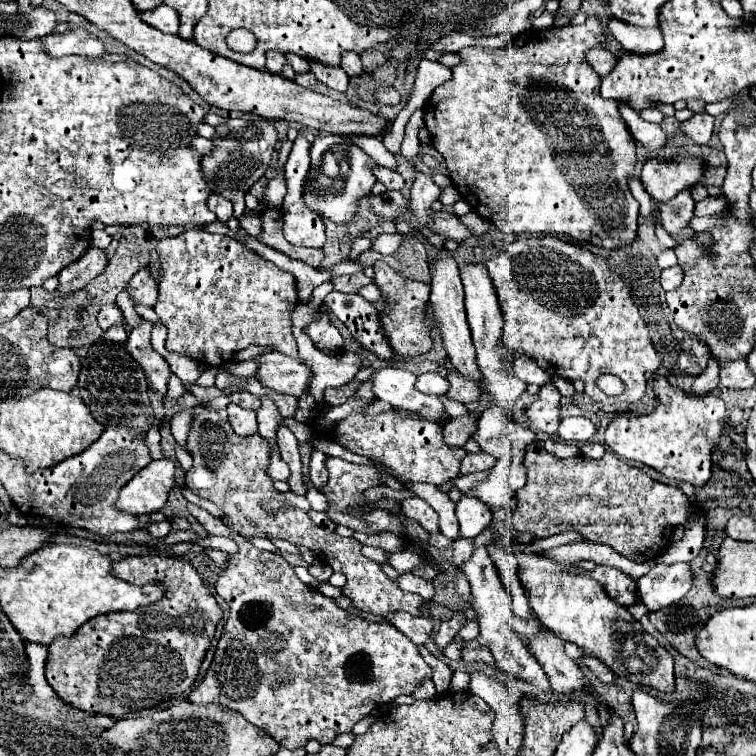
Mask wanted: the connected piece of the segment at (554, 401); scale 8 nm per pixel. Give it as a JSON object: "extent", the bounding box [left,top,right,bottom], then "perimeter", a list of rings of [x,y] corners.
{"extent":[524,381,560,435],"perimeter":[[[552,381],[544,383],[540,387],[540,399],[530,403],[524,411],[524,417],[532,431],[542,431],[546,435],[554,435],[560,423],[560,393],[556,391],[556,385]]]}

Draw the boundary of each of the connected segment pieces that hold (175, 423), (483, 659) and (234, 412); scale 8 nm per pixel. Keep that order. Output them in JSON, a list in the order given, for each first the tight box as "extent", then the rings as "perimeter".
[{"extent":[170,411,190,450],"perimeter":[[[182,411],[182,413],[178,413],[178,415],[172,417],[172,421],[170,421],[170,431],[172,431],[176,443],[182,445],[186,450],[188,450],[188,429],[190,429],[190,413],[188,413],[188,411]]]},{"extent":[462,647,496,667],"perimeter":[[[478,647],[478,649],[472,649],[472,651],[466,651],[462,655],[462,659],[466,663],[476,663],[476,665],[488,665],[488,667],[496,667],[494,663],[494,657],[490,653],[488,647]]]},{"extent":[226,403,258,437],"perimeter":[[[234,403],[228,405],[226,411],[228,411],[228,419],[230,419],[230,425],[236,431],[236,435],[250,437],[250,435],[258,433],[258,423],[256,423],[256,413],[254,411],[242,409]]]}]

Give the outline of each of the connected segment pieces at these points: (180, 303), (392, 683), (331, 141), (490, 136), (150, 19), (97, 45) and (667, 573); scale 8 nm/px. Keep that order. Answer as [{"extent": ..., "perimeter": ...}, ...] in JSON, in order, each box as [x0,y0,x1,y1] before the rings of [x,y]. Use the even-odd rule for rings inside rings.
[{"extent":[148,229,298,367],"perimeter":[[[190,229],[176,237],[166,237],[156,243],[148,257],[148,271],[158,281],[158,303],[154,307],[160,323],[166,325],[166,349],[188,355],[190,359],[204,363],[206,367],[224,365],[236,351],[248,345],[272,347],[290,357],[298,357],[296,339],[290,329],[290,313],[298,305],[296,279],[278,269],[274,263],[258,259],[254,251],[248,251],[240,241],[228,235],[216,235],[202,229]]]},{"extent":[188,503,432,749],"perimeter":[[[188,503],[188,511],[210,535],[230,537],[240,547],[236,555],[228,557],[228,567],[220,571],[216,581],[218,595],[230,605],[230,619],[218,641],[212,665],[202,683],[188,697],[190,703],[218,703],[230,707],[246,715],[252,725],[266,731],[282,747],[296,749],[304,747],[310,739],[316,739],[322,745],[332,743],[336,735],[352,731],[352,727],[376,707],[388,705],[398,695],[412,695],[422,679],[432,675],[432,669],[424,663],[418,647],[396,627],[348,615],[348,611],[340,609],[330,597],[324,597],[318,589],[302,583],[294,575],[292,565],[280,555],[256,549],[242,535],[230,531],[220,519],[194,503]]]},{"extent":[304,135,376,225],"perimeter":[[[318,135],[310,147],[310,175],[306,179],[306,187],[304,187],[304,199],[306,199],[306,207],[310,207],[316,215],[330,219],[336,225],[346,225],[356,213],[358,213],[358,201],[366,195],[370,195],[376,177],[372,173],[374,169],[374,161],[354,143],[350,143],[346,137],[338,137],[338,135]]]},{"extent":[424,17,638,251],"perimeter":[[[588,17],[582,25],[566,25],[566,27],[552,27],[550,39],[530,39],[530,41],[516,41],[516,47],[506,49],[484,49],[484,47],[466,47],[460,49],[458,55],[464,63],[452,67],[452,79],[442,83],[426,101],[424,105],[424,123],[432,137],[432,147],[444,157],[444,165],[450,171],[452,185],[458,189],[462,199],[474,205],[474,213],[482,219],[494,223],[504,233],[552,233],[552,235],[568,235],[582,243],[590,243],[602,247],[606,251],[626,249],[636,239],[636,219],[638,219],[638,201],[628,191],[628,177],[636,165],[636,141],[630,135],[620,111],[618,103],[612,99],[600,97],[600,75],[586,63],[584,55],[590,49],[604,47],[602,25],[598,17]]]},{"extent":[140,5,178,33],"perimeter":[[[160,5],[154,11],[142,11],[140,19],[150,27],[156,27],[162,33],[178,33],[178,13],[168,5]]]},{"extent":[42,27,104,57],"perimeter":[[[84,27],[66,31],[62,35],[46,35],[42,43],[46,43],[46,51],[50,51],[50,55],[54,57],[64,57],[64,55],[100,57],[104,55],[104,43],[92,37]]]},{"extent":[636,563,692,613],"perimeter":[[[690,563],[656,565],[648,575],[636,581],[636,597],[646,605],[648,613],[670,607],[686,597],[692,587]]]}]

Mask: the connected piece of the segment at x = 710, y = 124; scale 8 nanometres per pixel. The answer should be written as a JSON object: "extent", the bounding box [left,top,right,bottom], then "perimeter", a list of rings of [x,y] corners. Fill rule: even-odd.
{"extent":[682,113,714,145],"perimeter":[[[696,113],[692,119],[682,123],[682,131],[698,145],[706,145],[714,131],[714,117],[708,113]]]}

